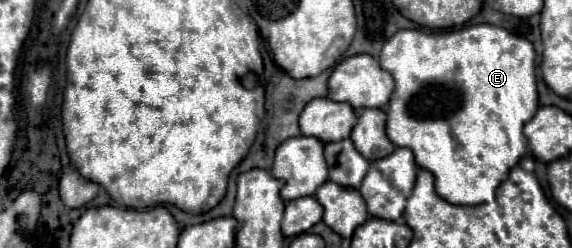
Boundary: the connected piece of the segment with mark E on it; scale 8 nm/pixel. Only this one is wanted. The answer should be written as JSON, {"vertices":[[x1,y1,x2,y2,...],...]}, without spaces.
{"vertices":[[492,24,448,32,398,30,384,44,379,63,396,82,386,110,388,138,396,146,412,150,416,164,434,174,436,194,450,204,474,206,492,202,508,172,526,156,528,140,522,128,538,110,534,58,532,42]]}

